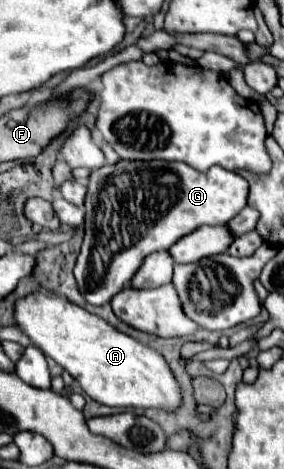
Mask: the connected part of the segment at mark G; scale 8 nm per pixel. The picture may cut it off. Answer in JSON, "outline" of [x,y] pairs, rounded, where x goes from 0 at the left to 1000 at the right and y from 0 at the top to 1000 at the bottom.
{"outline":[[[426,341],[405,354],[377,350],[335,362],[299,426],[299,512],[257,576],[278,623],[327,652],[377,648],[461,601],[525,542],[595,533],[630,507],[715,478],[799,478],[870,439],[870,414],[870,384],[778,354],[715,371],[644,345]]]}

